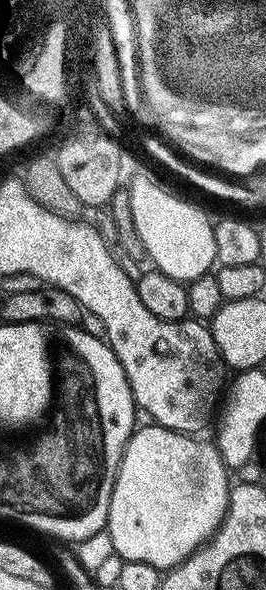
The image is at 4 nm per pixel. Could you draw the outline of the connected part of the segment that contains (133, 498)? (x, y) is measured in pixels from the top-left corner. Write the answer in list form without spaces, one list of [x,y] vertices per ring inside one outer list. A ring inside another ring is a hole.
[[[154,422],[148,425],[148,428],[140,427],[135,431],[127,443],[113,486],[105,531],[112,536],[115,554],[124,562],[132,560],[148,563],[160,570],[170,570],[182,560],[188,560],[215,535],[227,513],[227,498],[232,485],[227,484],[229,469],[214,443],[206,444],[199,440],[203,438],[174,432]]]

